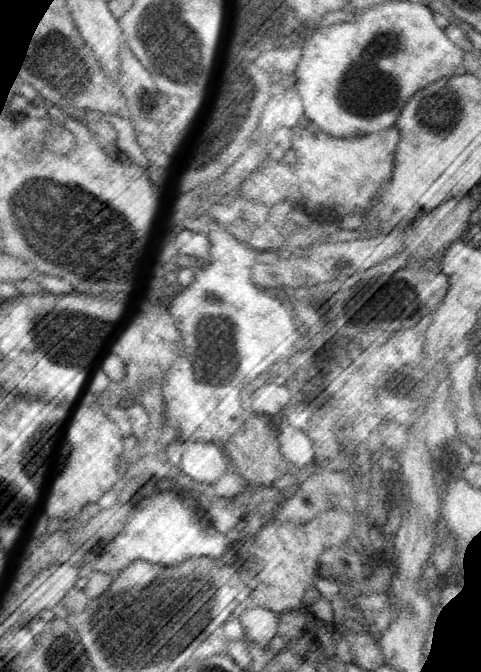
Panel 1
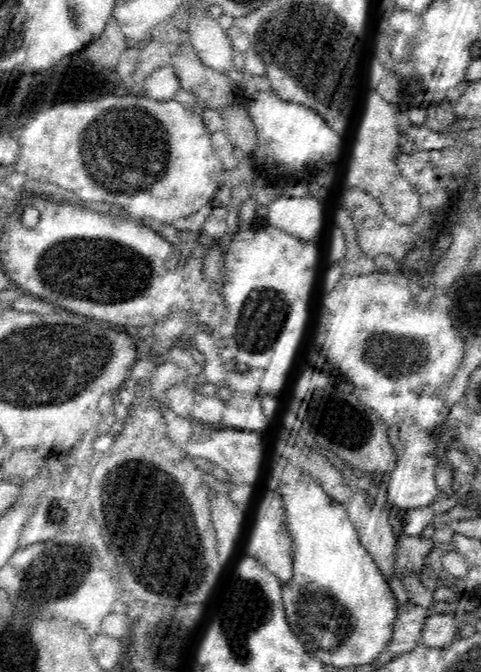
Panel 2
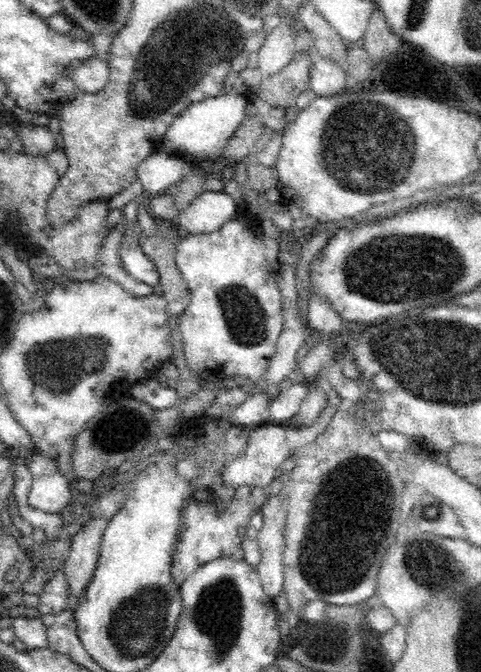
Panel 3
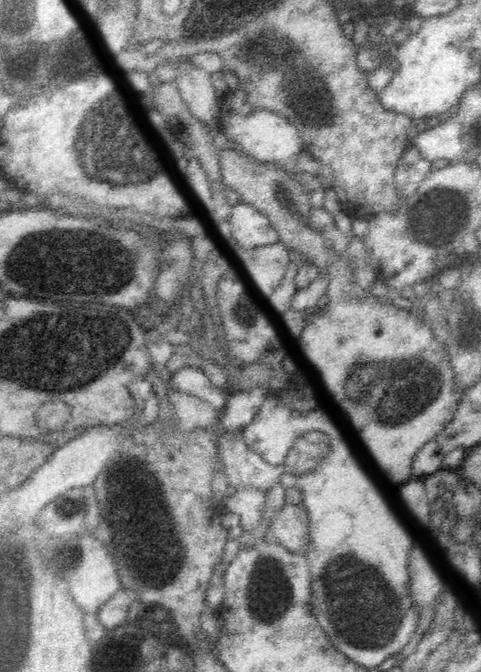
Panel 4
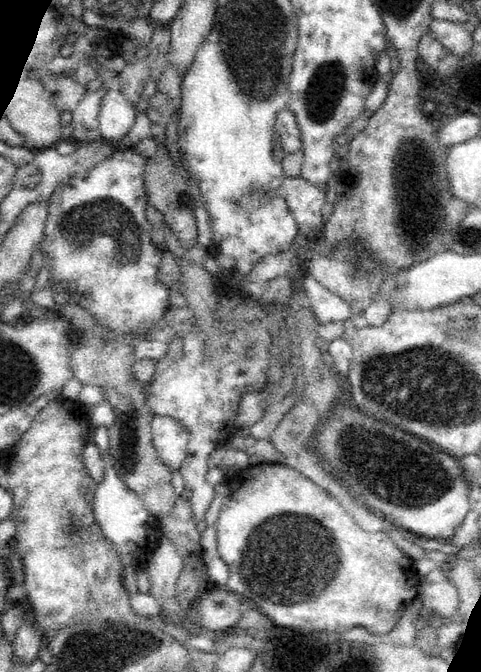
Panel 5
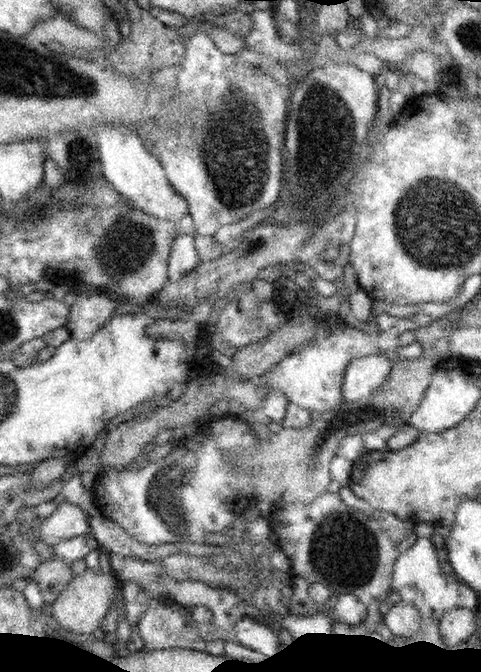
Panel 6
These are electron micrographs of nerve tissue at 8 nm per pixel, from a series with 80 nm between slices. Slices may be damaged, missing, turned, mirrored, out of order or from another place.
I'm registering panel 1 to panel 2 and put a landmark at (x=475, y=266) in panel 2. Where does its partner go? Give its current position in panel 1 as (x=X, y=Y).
(x=434, y=497)

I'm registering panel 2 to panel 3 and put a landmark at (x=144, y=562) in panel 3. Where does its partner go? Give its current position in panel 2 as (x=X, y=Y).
(x=316, y=556)

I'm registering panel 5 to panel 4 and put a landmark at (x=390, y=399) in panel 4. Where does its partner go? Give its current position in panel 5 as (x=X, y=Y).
(x=103, y=227)

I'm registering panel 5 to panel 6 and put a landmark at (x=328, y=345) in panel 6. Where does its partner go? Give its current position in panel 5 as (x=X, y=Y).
(x=206, y=417)

